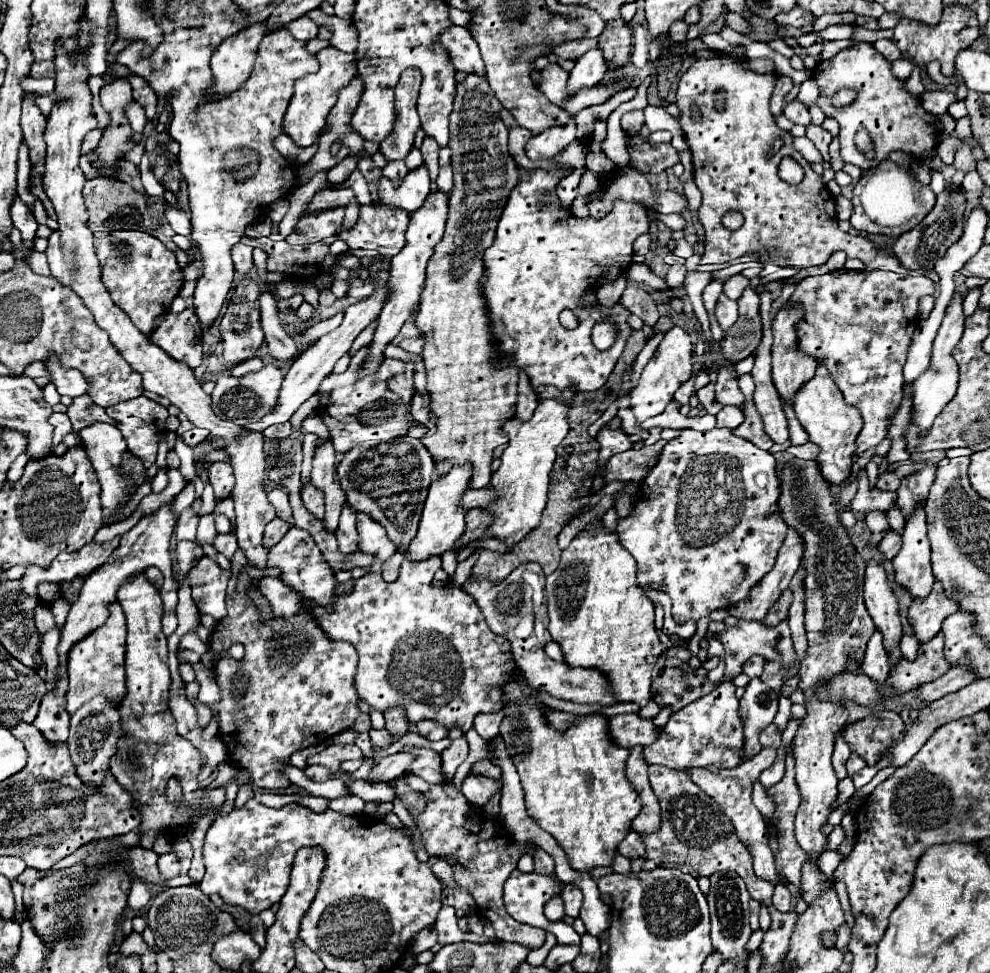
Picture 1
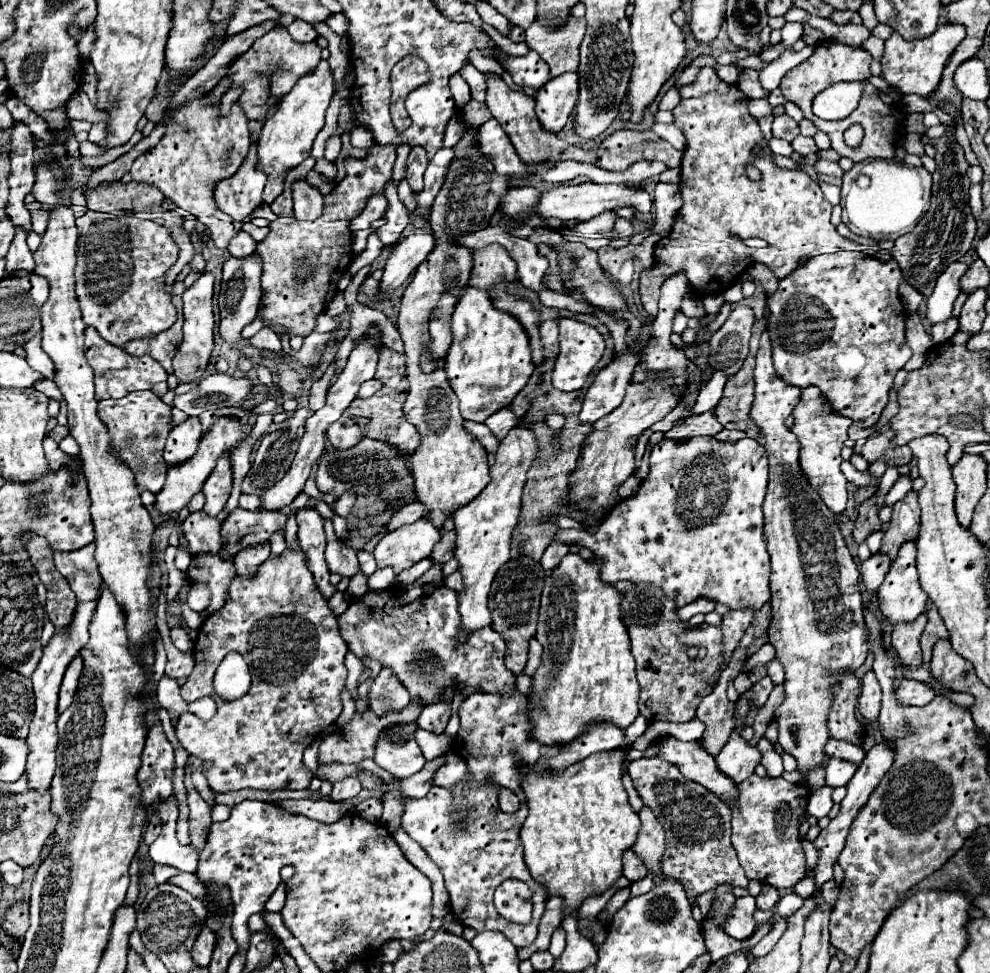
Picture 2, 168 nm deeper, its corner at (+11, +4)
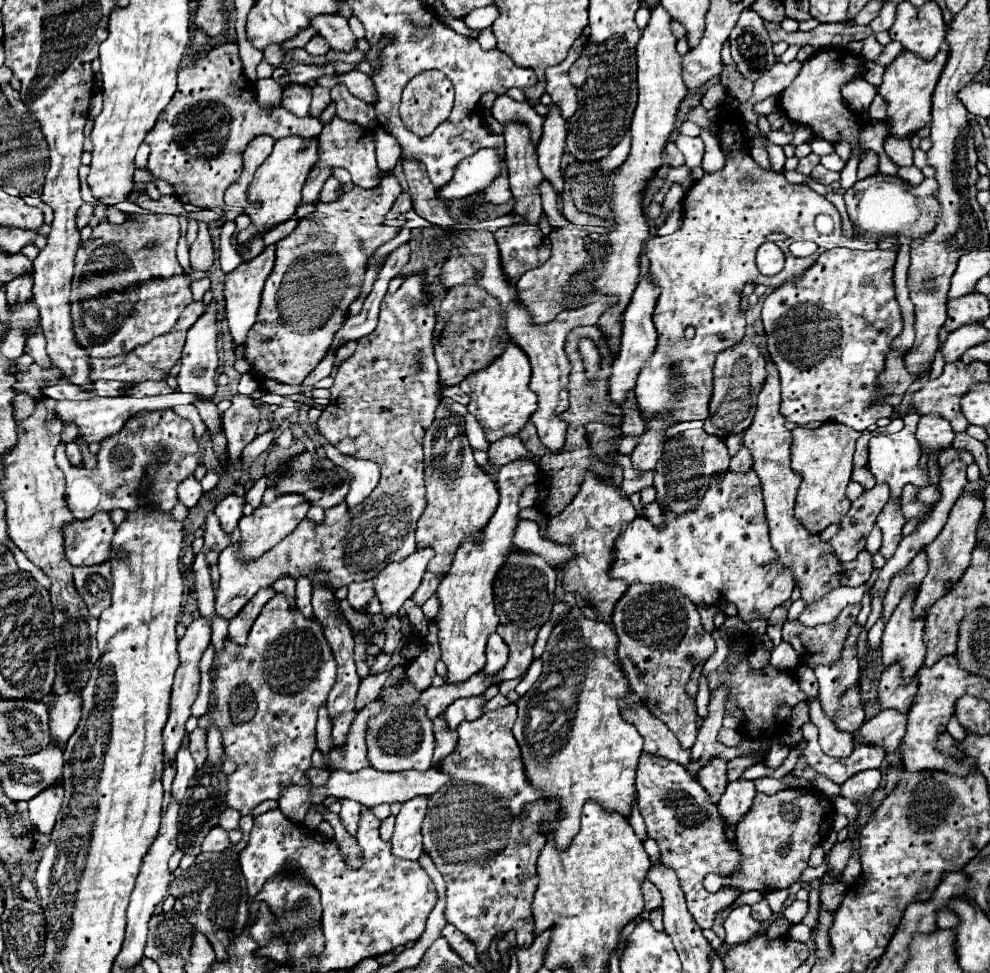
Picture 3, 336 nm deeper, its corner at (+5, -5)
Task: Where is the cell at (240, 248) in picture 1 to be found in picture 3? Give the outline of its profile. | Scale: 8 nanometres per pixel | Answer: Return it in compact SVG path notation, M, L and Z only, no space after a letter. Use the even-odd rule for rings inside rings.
M228 42L218 48L212 48L206 56L200 56L190 66L178 72L178 92L174 94L170 106L166 106L166 110L158 118L154 130L146 136L146 142L152 148L148 158L148 170L154 178L166 180L172 186L176 186L178 196L184 204L190 202L200 208L226 210L224 192L232 182L240 178L242 152L256 136L286 138L288 134L294 134L300 138L312 138L318 136L320 132L322 132L322 122L312 116L298 118L296 114L292 114L282 106L278 106L278 112L274 108L262 106L256 98L254 84L244 76L242 60L238 56L238 46L234 42Z

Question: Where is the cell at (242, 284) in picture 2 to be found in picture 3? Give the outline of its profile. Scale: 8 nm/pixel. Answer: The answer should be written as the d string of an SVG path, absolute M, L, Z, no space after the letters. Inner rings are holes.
M276 244L268 246L262 254L258 254L258 258L250 260L250 262L242 262L234 272L230 272L224 280L224 296L226 296L226 318L228 318L228 326L232 332L232 338L236 344L244 344L248 330L252 328L252 324L256 322L256 314L260 308L260 294L262 294L262 286L268 278L268 274L274 268L274 260L276 260Z

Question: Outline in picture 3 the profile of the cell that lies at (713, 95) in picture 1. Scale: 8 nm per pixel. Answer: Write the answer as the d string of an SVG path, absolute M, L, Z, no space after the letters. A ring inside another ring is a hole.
M726 112L726 118L720 120L720 134L718 134L720 148L726 156L726 166L714 174L704 174L700 182L694 182L694 186L686 192L686 198L682 202L684 218L682 225L674 233L666 236L655 236L647 244L647 257L650 258L650 276L654 282L662 288L662 294L658 298L656 310L654 310L654 326L658 332L658 344L646 366L642 366L636 382L636 398L640 404L642 418L652 418L660 414L668 422L684 422L684 420L706 420L708 418L708 404L712 398L712 366L716 356L742 342L746 336L746 320L740 306L740 290L748 282L764 284L778 288L788 278L802 274L820 252L830 248L852 248L852 250L872 250L878 248L878 242L866 240L852 240L846 238L842 232L842 218L838 210L820 194L816 194L812 188L802 184L790 184L782 174L776 174L772 170L760 168L752 156L746 152L746 134L744 134L744 122L738 114ZM818 214L828 214L834 220L834 230L830 234L820 234L814 226L814 218ZM770 232L784 232L788 234L786 246L794 240L812 240L818 244L818 252L808 258L796 258L790 254L790 250L782 250L786 256L784 270L776 276L764 276L756 268L756 252L766 242L766 234ZM688 326L694 326L696 336L692 340L684 338L684 330Z

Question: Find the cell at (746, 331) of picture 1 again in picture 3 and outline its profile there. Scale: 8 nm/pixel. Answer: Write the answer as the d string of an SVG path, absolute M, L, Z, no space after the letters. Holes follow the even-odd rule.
M742 342L722 354L718 354L714 364L714 390L710 400L710 416L704 420L704 430L718 438L728 438L732 434L744 432L754 420L756 398L766 382L766 360L756 344Z

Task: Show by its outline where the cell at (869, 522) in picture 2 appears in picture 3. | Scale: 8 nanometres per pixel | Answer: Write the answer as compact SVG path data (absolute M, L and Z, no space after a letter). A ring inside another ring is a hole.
M862 550L856 560L842 564L842 586L862 586L872 574L872 556Z

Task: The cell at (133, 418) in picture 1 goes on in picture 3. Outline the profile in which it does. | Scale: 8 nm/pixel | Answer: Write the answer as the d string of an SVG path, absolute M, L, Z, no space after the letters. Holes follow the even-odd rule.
M154 410L154 412L142 412L126 422L120 434L106 438L102 442L100 454L98 454L98 466L94 470L76 468L68 462L65 454L65 446L58 446L56 450L56 464L62 468L66 476L66 502L72 514L78 520L92 518L94 512L110 512L114 508L120 510L134 510L138 506L138 486L144 474L148 472L148 466L156 460L158 452L168 454L168 464L158 470L158 480L154 482L154 498L156 504L162 510L172 510L178 502L178 484L186 480L186 476L192 476L200 464L202 450L198 446L198 440L194 438L194 428L188 420L180 418L174 410Z

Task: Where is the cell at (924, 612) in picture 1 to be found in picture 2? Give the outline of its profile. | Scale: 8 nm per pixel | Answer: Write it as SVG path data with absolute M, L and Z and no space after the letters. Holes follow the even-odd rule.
M926 611L910 623L896 623L894 631L892 631L892 645L898 651L898 657L902 661L902 665L910 665L910 667L918 667L922 663L922 653L920 653L920 645L918 639L924 631L926 625Z

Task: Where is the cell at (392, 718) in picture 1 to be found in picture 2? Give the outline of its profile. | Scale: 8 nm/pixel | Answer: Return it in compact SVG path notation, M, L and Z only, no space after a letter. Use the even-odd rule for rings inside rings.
M382 669L370 689L370 709L376 715L384 715L388 711L402 711L408 703L410 695L404 689L404 685L394 677L392 671Z

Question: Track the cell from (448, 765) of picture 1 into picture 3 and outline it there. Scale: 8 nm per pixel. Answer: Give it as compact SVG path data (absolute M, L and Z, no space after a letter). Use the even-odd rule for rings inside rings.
M416 796L402 804L400 814L396 816L396 828L392 836L392 854L396 858L418 860L424 852L420 826L428 808L426 796Z

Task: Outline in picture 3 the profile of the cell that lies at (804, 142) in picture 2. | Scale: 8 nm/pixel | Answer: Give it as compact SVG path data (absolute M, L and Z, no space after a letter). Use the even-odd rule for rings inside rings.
M810 154L810 156L806 156L806 158L802 158L802 160L800 160L800 164L798 164L796 172L800 172L800 174L808 176L816 164L820 164L820 158L818 158L816 154Z

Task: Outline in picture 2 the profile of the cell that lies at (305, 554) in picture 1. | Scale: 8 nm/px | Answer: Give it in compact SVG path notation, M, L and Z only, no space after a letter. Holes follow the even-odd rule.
M298 541L292 549L286 547L280 557L270 555L268 561L264 561L264 565L260 565L260 569L256 571L256 577L236 575L232 579L224 607L208 615L198 629L198 637L194 641L196 667L180 689L184 701L188 703L202 697L214 697L218 707L216 715L208 721L202 721L194 713L182 713L176 723L176 735L182 747L198 759L210 761L202 765L202 771L212 791L228 793L246 787L278 791L308 787L312 775L302 767L302 753L342 713L340 695L346 681L346 653L348 647L338 631L336 615L328 607L328 601L324 599L320 589L316 589ZM230 651L238 651L250 665L252 687L242 699L226 703L216 697L212 689L212 677L222 657Z

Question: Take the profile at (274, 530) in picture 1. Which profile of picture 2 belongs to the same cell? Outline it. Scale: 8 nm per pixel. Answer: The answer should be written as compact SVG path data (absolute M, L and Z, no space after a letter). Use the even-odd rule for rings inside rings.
M252 545L250 549L240 551L234 557L234 565L236 565L238 575L252 577L256 573L256 567L260 563L264 563L268 559L268 555L270 555L270 545Z

